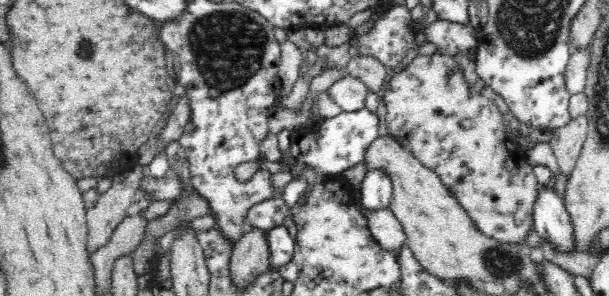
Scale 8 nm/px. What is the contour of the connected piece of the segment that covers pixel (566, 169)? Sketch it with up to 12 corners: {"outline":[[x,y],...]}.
{"outline":[[588,115],[552,131],[559,172],[568,176],[588,134]]}

